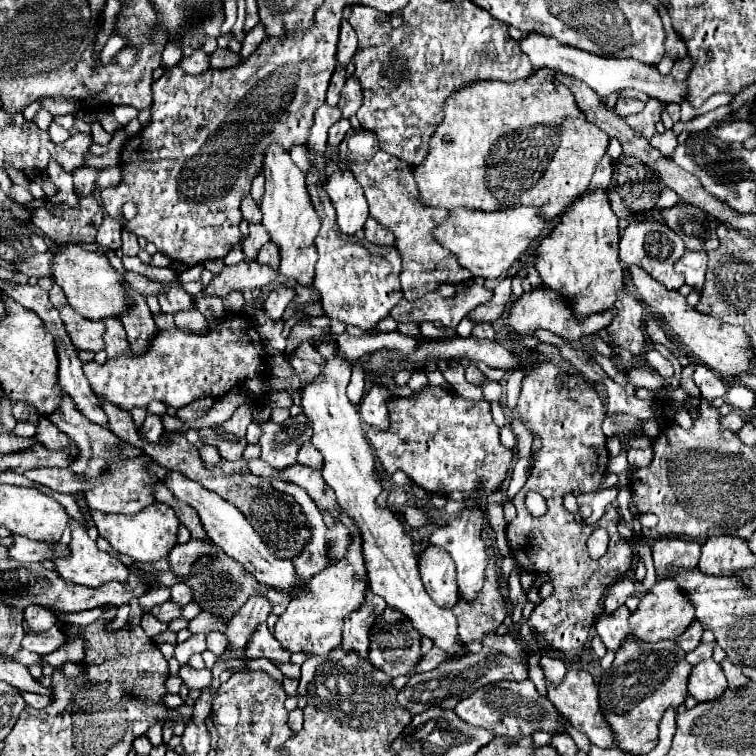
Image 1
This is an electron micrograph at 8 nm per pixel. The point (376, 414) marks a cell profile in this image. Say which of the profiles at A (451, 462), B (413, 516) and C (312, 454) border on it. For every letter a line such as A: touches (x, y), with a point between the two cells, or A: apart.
A: touches (388, 418)
B: apart
C: apart

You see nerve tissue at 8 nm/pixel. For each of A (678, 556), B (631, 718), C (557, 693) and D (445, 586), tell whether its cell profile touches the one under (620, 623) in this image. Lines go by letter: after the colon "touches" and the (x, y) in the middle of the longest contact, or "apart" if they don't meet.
A: apart
B: touches (622, 643)
C: apart
D: apart

